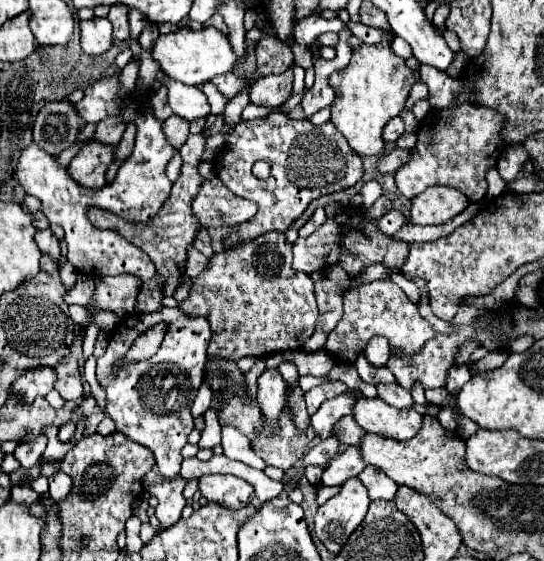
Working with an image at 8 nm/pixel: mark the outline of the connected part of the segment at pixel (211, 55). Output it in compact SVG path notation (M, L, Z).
M204 26L200 30L180 28L174 34L160 36L154 42L152 58L160 64L160 70L166 76L170 76L172 80L178 80L182 84L190 84L190 86L202 86L202 84L210 82L214 76L220 76L220 74L234 70L238 64L236 52L232 50L228 36L212 26Z

